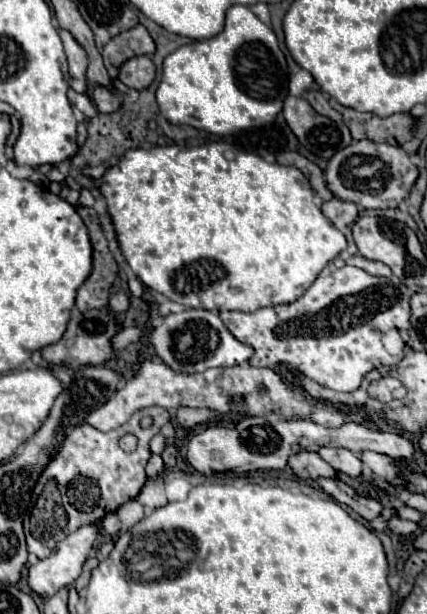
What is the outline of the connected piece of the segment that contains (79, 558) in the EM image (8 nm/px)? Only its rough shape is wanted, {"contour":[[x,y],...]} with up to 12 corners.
{"contour":[[101,521],[59,541],[29,567],[29,587],[55,595],[81,575],[101,539]]}

